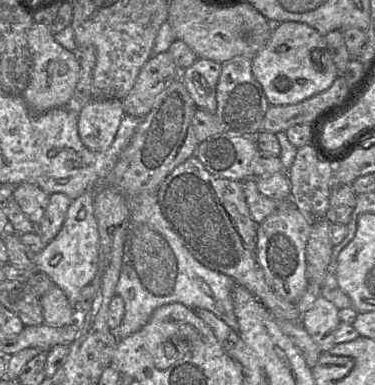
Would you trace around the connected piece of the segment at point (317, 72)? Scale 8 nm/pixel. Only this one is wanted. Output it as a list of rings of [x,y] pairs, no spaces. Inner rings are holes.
[[[285,21],[271,32],[267,44],[252,59],[252,74],[261,84],[270,105],[292,105],[327,90],[339,76],[325,39],[309,25],[295,21]]]

